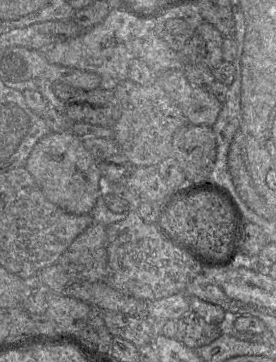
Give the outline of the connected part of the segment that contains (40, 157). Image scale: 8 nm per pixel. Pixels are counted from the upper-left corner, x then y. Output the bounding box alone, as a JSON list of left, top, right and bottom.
[25,130,104,215]

